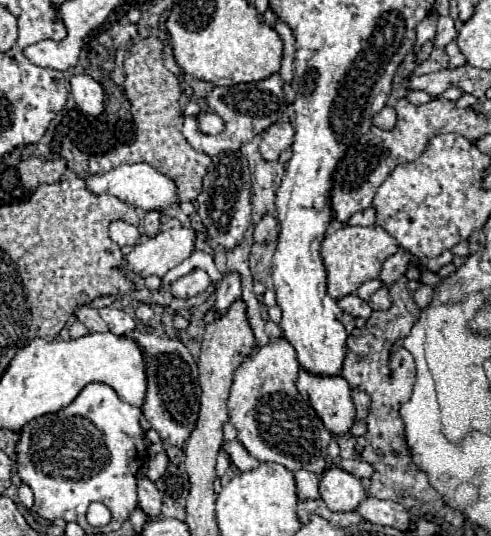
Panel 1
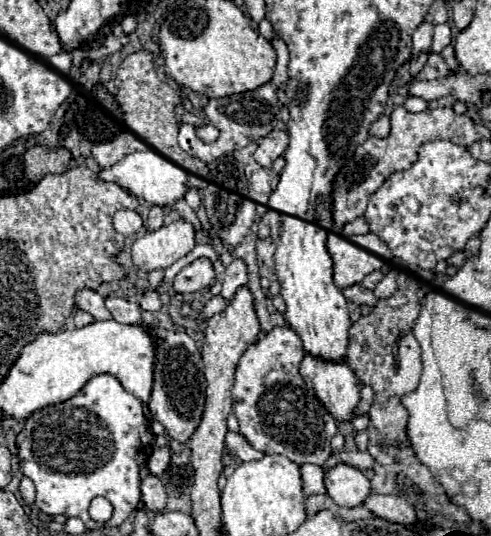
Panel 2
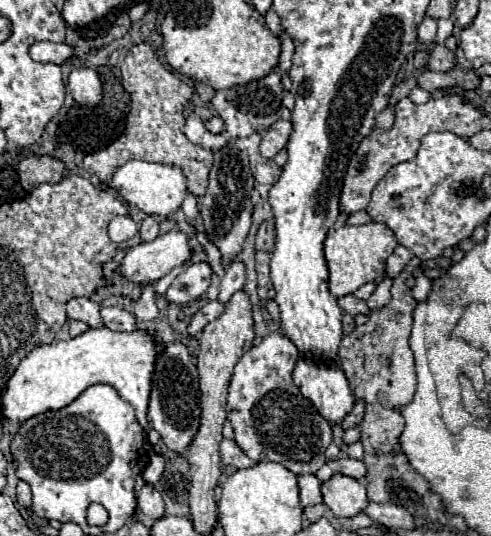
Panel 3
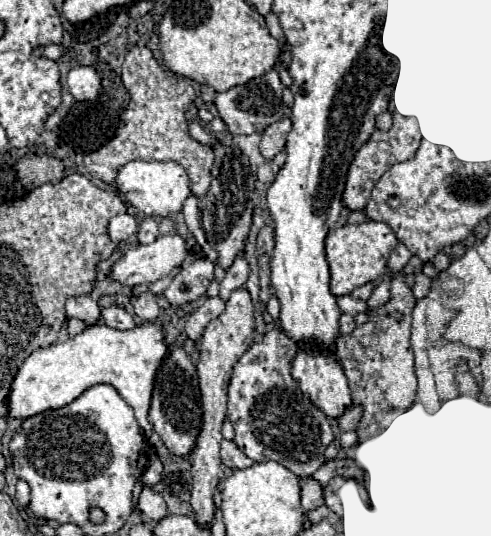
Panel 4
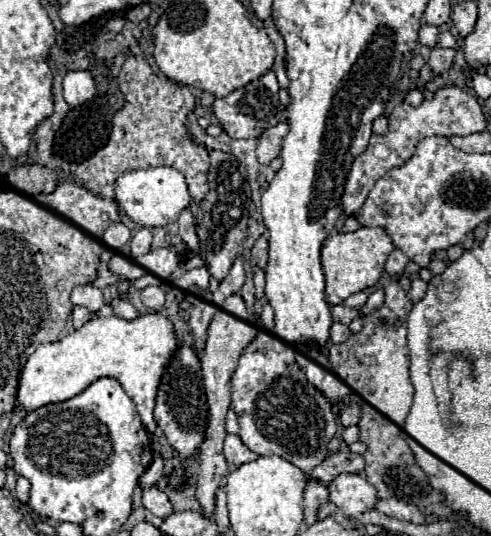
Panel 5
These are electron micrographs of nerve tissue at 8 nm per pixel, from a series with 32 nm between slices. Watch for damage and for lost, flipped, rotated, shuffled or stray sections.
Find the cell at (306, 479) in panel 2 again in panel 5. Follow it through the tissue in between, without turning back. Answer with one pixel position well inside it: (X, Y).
(315, 495)

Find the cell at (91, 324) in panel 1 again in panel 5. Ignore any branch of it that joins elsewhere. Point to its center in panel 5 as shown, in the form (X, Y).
(89, 296)

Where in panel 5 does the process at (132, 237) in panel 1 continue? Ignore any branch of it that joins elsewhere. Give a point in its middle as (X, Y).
(117, 236)

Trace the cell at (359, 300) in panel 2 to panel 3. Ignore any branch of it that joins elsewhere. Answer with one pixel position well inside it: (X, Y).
(353, 306)

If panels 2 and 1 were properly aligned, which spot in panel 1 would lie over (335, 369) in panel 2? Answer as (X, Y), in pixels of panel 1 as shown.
(330, 379)

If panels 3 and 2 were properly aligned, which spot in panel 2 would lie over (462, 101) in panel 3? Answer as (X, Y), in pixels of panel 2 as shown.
(458, 109)

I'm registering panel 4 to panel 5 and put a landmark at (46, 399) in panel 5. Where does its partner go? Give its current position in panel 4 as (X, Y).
(43, 404)

